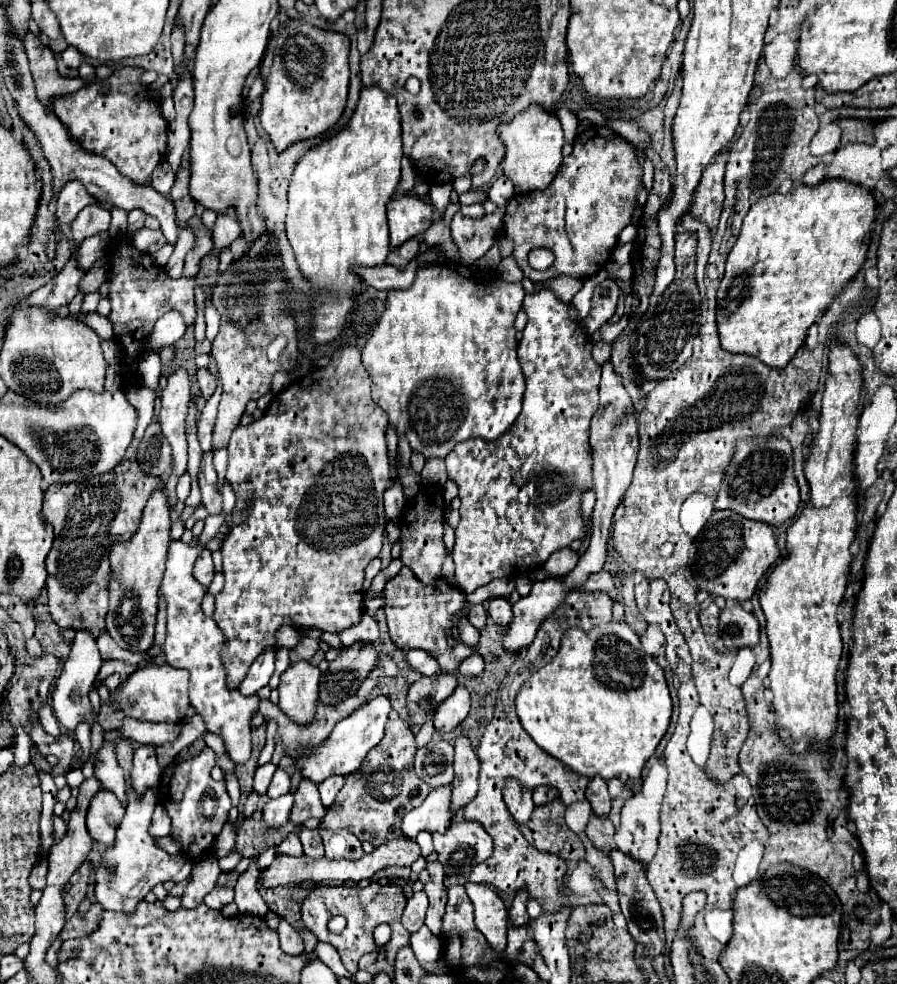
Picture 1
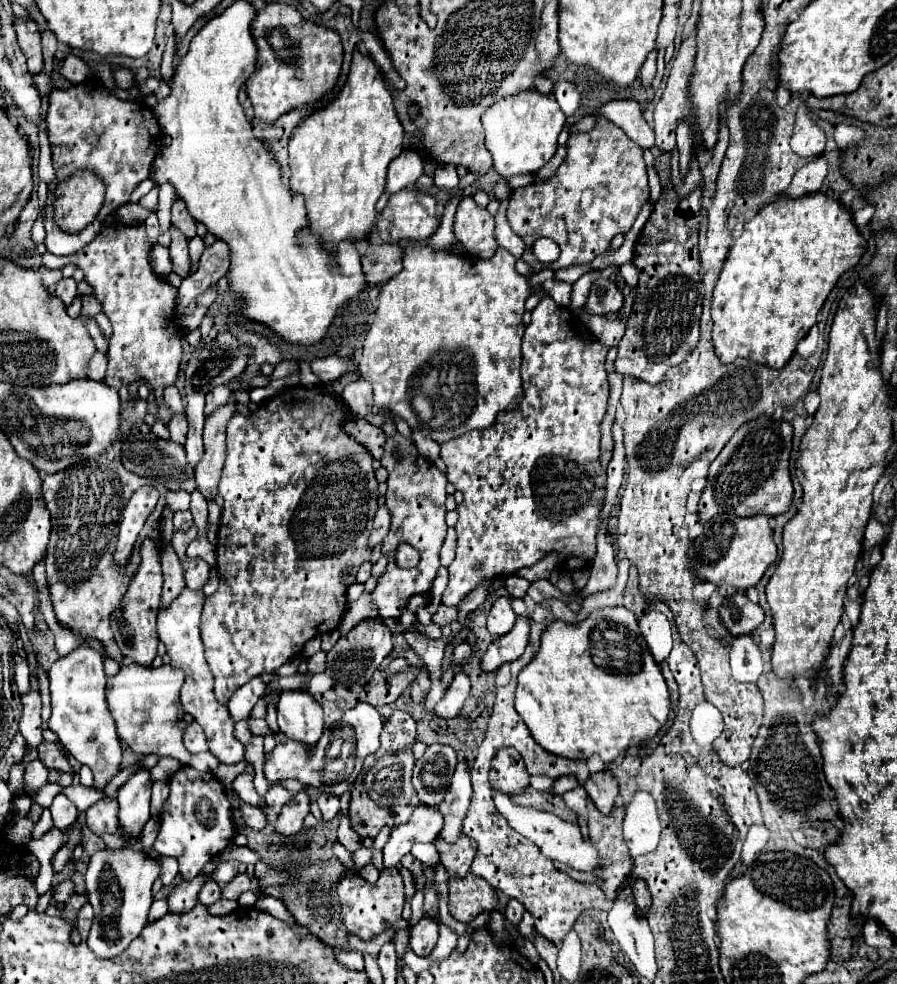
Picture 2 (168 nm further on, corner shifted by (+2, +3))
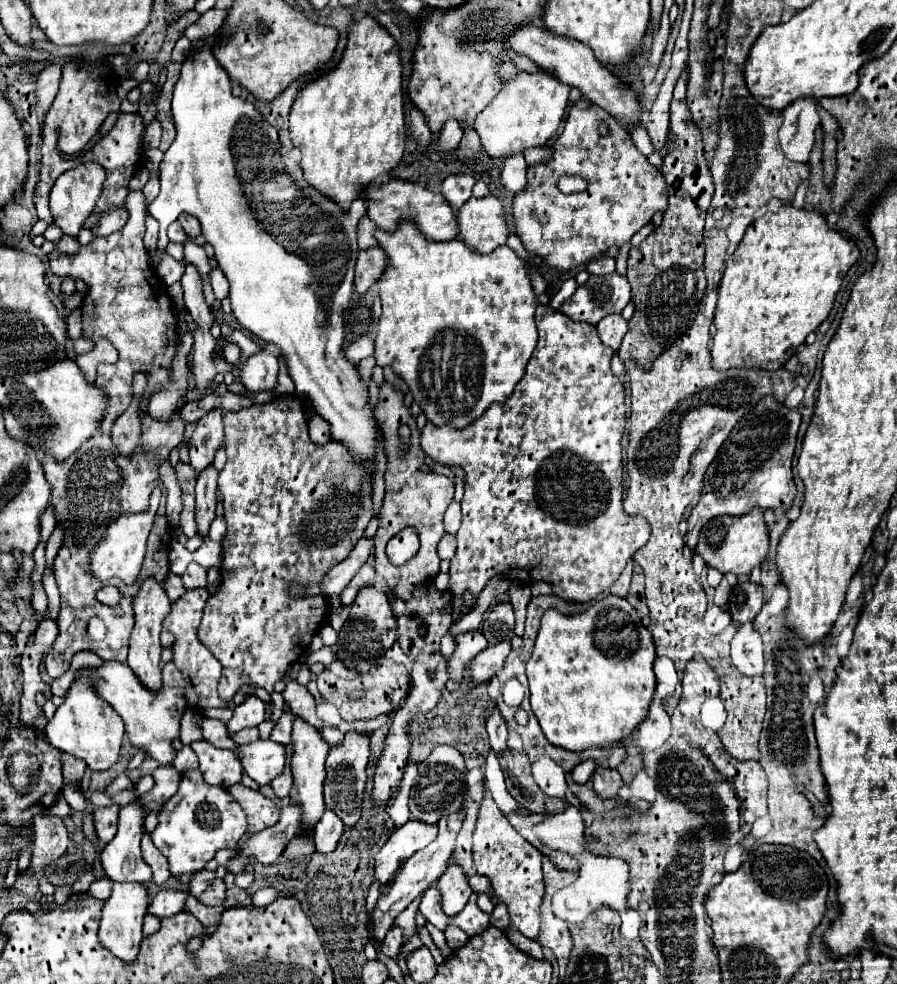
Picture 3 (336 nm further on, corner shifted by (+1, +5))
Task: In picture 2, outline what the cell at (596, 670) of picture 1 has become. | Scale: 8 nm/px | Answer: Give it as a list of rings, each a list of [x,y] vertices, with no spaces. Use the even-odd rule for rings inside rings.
[[[613,606],[613,608],[595,610],[595,612],[589,614],[587,620],[577,622],[577,624],[567,624],[567,622],[557,620],[551,626],[547,626],[543,636],[541,636],[541,650],[531,660],[531,664],[521,670],[519,680],[517,680],[517,690],[515,690],[515,710],[519,712],[519,716],[523,718],[523,722],[527,724],[529,732],[531,732],[533,740],[541,748],[545,748],[551,754],[557,754],[557,756],[563,756],[563,758],[571,758],[571,760],[587,760],[591,756],[599,756],[605,766],[615,762],[615,758],[621,756],[621,754],[637,754],[643,748],[643,744],[649,738],[653,738],[665,726],[667,716],[669,716],[669,708],[671,708],[671,700],[669,700],[669,690],[667,690],[665,678],[661,674],[661,668],[655,662],[651,652],[649,652],[643,636],[639,634],[635,614],[631,610],[627,610],[625,606]]]

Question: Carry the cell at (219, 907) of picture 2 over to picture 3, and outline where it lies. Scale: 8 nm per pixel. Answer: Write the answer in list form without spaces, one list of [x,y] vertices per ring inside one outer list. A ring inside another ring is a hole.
[[[188,896],[184,910],[190,912],[190,914],[194,914],[202,922],[204,934],[212,934],[216,930],[218,922],[220,922],[220,916],[224,912],[224,906],[204,906],[194,896]]]

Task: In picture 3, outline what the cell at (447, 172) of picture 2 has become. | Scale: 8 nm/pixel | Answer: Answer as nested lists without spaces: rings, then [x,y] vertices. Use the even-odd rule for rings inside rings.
[[[450,118],[450,120],[444,124],[442,132],[440,132],[440,148],[442,148],[444,152],[454,150],[454,148],[460,144],[462,136],[464,136],[464,134],[462,134],[458,122],[456,122],[454,118]]]

